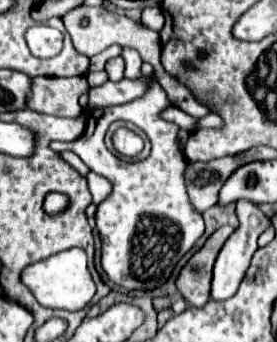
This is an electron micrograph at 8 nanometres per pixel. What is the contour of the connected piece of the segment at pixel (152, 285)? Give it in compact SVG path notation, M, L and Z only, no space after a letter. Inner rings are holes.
M154 83L140 99L124 105L96 107L88 113L86 131L72 143L54 143L54 151L74 151L90 171L112 183L112 193L98 205L96 227L102 239L100 263L108 279L128 291L158 289L174 271L174 265L194 247L204 233L204 217L188 201L184 173L188 161L178 149L178 125L164 121L162 113L170 107L166 91ZM112 121L132 121L142 127L152 143L150 157L126 163L104 147L104 135Z

